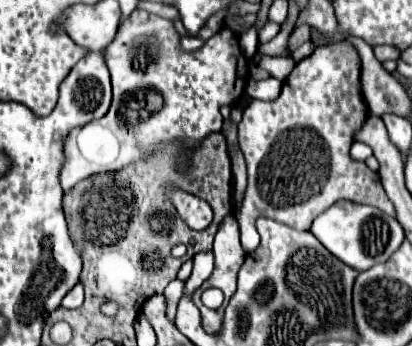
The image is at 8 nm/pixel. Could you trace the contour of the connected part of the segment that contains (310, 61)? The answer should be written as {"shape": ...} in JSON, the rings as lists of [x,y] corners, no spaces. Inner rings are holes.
{"shape":[[[350,41],[332,43],[318,47],[310,57],[296,63],[288,79],[284,81],[282,93],[276,101],[252,101],[244,109],[244,117],[238,123],[238,141],[248,165],[248,187],[236,221],[240,227],[240,241],[246,253],[258,247],[258,233],[254,221],[258,217],[268,217],[278,223],[284,223],[292,229],[306,231],[320,211],[328,209],[336,201],[348,199],[354,203],[374,205],[388,215],[396,215],[394,205],[386,197],[380,177],[376,171],[370,171],[366,163],[354,161],[350,157],[350,147],[354,135],[368,119],[368,105],[362,95],[360,83],[360,55]]]}

